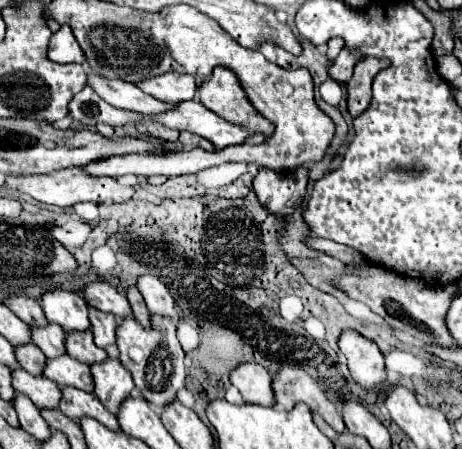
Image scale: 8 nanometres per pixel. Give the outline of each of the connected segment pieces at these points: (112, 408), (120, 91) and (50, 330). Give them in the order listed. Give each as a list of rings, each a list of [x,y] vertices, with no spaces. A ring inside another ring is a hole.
[[[113,358],[93,364],[91,374],[95,380],[95,396],[111,414],[119,414],[123,400],[127,400],[135,388],[131,374],[121,366],[119,360]]]
[[[93,70],[87,74],[87,84],[111,106],[115,108],[127,108],[141,114],[159,114],[167,108],[173,108],[173,104],[161,102],[149,94],[145,94],[139,86],[125,80],[109,80]]]
[[[49,324],[47,328],[33,328],[31,338],[47,358],[59,358],[67,352],[65,350],[65,332],[57,324]]]

